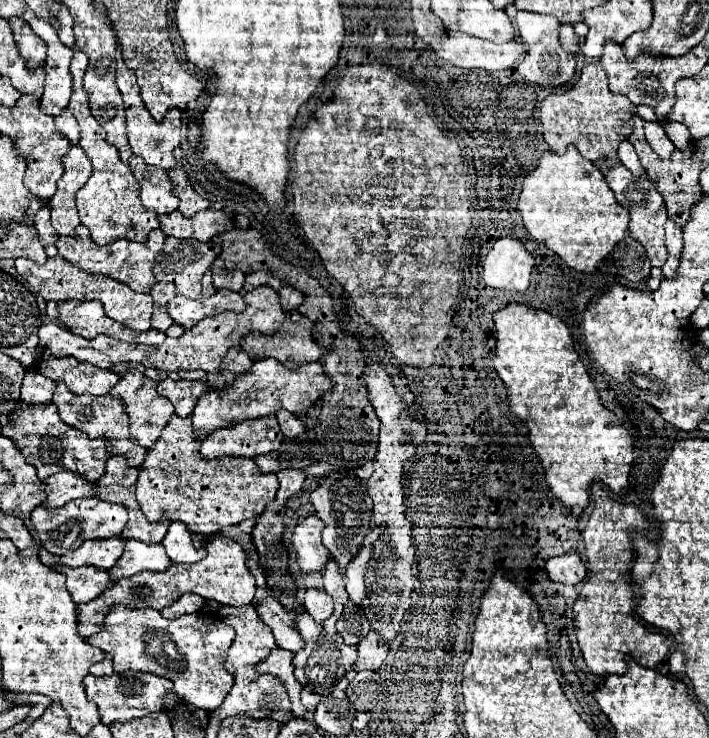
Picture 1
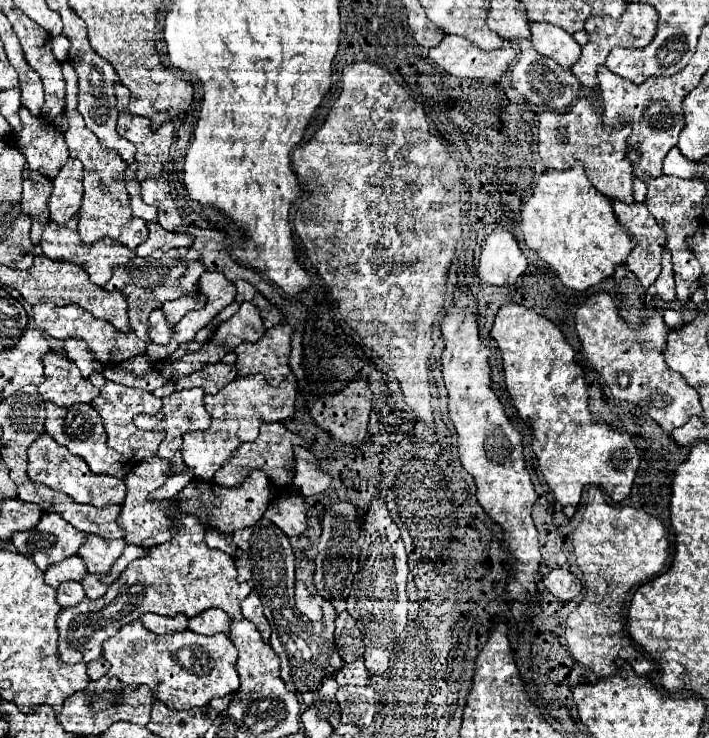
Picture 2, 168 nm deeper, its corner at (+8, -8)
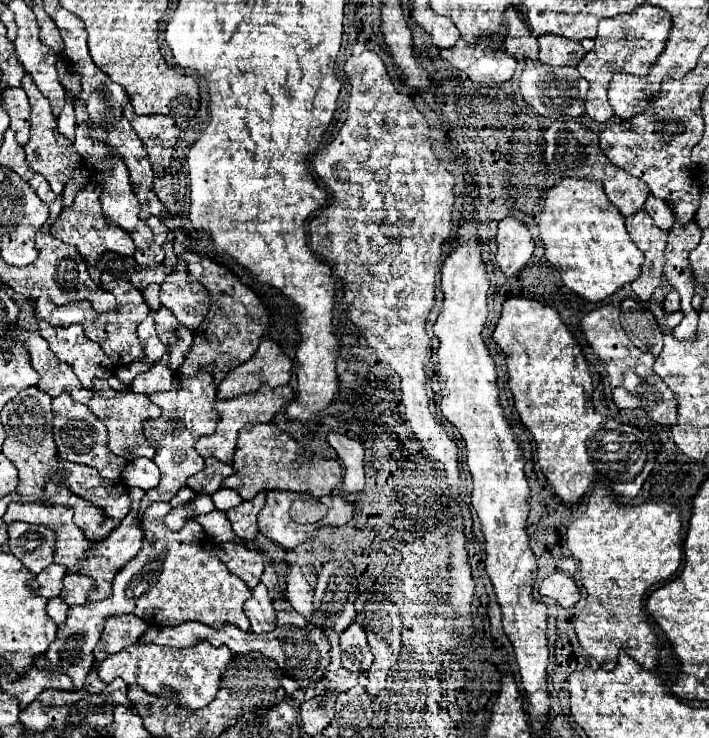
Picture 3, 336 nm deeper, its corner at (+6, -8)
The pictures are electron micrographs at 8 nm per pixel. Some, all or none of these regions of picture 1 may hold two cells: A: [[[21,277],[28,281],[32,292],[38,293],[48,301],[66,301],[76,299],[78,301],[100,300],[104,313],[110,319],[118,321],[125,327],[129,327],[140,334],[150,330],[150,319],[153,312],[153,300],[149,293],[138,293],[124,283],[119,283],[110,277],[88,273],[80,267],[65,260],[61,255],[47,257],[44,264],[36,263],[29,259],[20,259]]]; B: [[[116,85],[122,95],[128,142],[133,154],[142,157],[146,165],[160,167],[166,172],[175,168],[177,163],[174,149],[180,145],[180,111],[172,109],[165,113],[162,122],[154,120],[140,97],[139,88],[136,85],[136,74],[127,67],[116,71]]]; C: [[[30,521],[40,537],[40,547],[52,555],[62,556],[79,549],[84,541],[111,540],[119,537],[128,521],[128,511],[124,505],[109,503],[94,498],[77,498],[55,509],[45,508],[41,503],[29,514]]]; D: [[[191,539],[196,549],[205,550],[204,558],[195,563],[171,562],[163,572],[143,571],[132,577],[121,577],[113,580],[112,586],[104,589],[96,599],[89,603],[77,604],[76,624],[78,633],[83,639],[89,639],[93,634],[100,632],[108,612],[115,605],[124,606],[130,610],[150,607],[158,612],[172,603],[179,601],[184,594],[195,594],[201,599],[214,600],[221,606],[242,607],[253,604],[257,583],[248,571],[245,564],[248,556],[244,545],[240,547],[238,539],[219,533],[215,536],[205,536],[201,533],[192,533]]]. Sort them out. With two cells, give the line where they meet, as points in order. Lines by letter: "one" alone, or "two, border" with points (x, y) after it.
A: one
B: one
C: one
D: one

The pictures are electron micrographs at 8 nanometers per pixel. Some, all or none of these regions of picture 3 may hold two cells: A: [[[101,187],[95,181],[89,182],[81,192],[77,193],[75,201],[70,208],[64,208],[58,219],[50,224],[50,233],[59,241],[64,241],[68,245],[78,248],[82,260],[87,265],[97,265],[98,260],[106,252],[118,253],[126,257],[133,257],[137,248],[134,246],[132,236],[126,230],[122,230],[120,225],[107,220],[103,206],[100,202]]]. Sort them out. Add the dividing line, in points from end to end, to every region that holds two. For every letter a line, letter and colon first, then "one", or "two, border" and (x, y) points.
A: one

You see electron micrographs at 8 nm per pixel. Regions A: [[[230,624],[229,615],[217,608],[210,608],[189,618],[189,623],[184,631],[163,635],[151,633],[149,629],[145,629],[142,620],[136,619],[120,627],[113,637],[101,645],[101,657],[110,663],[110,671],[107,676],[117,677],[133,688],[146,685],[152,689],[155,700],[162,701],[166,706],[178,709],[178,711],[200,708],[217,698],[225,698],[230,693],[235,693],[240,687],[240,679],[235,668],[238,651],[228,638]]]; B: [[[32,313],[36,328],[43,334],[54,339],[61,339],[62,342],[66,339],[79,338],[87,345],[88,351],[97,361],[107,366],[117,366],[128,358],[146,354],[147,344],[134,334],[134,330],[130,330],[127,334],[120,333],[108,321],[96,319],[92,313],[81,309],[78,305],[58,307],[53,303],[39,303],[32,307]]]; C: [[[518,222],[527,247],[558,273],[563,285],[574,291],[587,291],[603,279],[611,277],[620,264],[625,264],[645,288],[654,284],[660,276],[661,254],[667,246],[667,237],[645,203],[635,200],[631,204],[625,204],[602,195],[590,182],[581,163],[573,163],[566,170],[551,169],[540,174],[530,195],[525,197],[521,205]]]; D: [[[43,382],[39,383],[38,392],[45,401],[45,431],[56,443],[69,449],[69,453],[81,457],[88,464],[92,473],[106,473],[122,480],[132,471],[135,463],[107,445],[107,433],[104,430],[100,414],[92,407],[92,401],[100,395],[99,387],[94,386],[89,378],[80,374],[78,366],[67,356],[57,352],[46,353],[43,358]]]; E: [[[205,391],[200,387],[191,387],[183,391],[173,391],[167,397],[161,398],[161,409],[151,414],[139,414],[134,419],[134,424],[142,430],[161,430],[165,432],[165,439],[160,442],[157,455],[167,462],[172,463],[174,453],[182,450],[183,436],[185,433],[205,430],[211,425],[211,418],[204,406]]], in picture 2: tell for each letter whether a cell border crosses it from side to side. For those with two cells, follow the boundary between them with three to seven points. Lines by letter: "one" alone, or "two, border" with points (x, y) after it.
A: two, border (187, 628), (199, 634), (211, 635), (216, 632), (223, 632), (227, 636)
B: one
C: two, border (611, 200), (615, 218), (635, 241), (634, 246), (625, 258), (625, 263)
D: two, border (45, 402), (51, 401), (59, 406), (69, 406), (77, 402), (88, 402), (90, 404)
E: one

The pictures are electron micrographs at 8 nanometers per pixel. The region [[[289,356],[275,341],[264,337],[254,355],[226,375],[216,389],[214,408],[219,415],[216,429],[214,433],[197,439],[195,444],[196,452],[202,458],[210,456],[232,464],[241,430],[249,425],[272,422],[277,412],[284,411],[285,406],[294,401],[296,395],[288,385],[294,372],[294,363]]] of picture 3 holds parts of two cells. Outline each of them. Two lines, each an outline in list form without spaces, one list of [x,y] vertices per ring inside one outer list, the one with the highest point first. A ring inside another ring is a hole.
[[[262,338],[254,355],[242,366],[232,369],[217,386],[217,400],[255,393],[264,384],[271,388],[287,385],[294,372],[294,363],[289,356],[275,341]]]
[[[267,384],[260,386],[255,393],[249,393],[234,397],[234,399],[217,400],[214,408],[218,411],[218,423],[214,433],[197,439],[196,452],[204,458],[205,456],[214,457],[223,463],[232,464],[236,452],[237,439],[241,430],[249,425],[257,425],[272,422],[277,412],[284,411],[285,406],[294,401],[295,394],[287,384],[280,387],[271,388]]]

